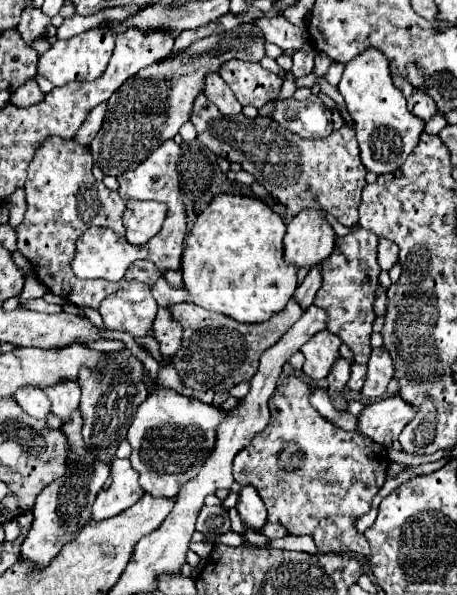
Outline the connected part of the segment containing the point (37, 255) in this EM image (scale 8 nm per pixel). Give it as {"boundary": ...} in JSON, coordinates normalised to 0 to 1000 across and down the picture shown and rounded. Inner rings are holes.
{"boundary":[[[105,229],[79,252],[66,279],[57,319],[57,360],[48,376],[35,383],[39,420],[66,437],[79,464],[127,497],[166,511],[214,518],[219,508],[263,484],[276,471],[306,471],[324,481],[350,467],[346,450],[333,440],[289,440],[263,474],[232,471],[175,471],[158,457],[166,403],[197,383],[223,380],[245,383],[263,400],[271,400],[267,353],[271,336],[258,323],[236,319],[223,306],[210,306],[201,296],[201,259],[188,245],[166,235],[140,235],[131,229]]]}

